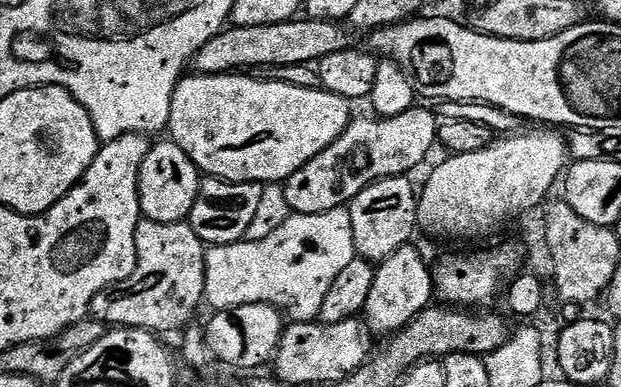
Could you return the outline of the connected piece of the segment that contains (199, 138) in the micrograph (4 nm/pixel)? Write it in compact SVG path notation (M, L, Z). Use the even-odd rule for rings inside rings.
M250 73L193 74L178 80L168 135L206 177L281 184L339 139L352 118L351 100L331 91L260 81Z

